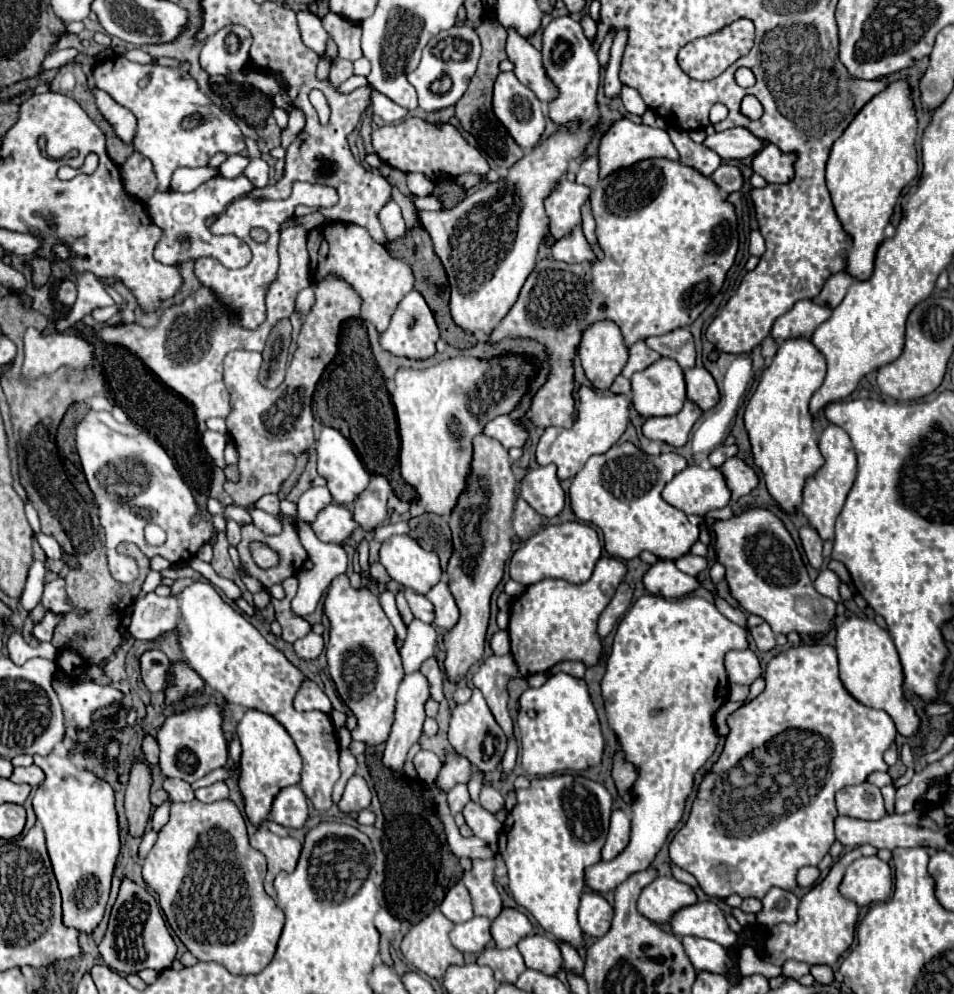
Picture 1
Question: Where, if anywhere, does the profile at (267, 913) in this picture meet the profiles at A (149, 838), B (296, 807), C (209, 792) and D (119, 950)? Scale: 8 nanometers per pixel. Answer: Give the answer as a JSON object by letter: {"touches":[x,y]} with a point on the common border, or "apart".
{"A":{"touches":[151,848]},"B":"apart","C":{"touches":[210,802]},"D":{"touches":[157,901]}}

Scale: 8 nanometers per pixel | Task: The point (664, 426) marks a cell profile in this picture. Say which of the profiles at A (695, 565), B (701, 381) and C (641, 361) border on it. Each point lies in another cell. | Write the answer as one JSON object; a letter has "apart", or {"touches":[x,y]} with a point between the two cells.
{"A":"apart","B":{"touches":[696,404]},"C":"apart"}

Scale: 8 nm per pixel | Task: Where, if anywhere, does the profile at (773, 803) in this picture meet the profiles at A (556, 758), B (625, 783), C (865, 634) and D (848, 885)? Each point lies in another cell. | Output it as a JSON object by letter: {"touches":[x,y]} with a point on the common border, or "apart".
{"A":"apart","B":"apart","C":{"touches":[859,700]},"D":"apart"}

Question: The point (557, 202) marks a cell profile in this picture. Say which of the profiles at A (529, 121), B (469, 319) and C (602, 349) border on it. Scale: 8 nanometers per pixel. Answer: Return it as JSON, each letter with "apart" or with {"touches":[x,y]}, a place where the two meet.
{"A":"apart","B":{"touches":[544,205]},"C":"apart"}

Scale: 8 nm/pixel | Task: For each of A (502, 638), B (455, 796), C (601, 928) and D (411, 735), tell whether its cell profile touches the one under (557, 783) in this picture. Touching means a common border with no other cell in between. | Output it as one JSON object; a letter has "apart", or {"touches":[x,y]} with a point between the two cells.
{"A":"apart","B":"apart","C":{"touches":[577,915]},"D":"apart"}

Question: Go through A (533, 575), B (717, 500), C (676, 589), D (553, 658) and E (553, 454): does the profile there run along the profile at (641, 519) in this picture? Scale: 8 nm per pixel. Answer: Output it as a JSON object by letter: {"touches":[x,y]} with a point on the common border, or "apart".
{"A":{"touches":[584,522]},"B":{"touches":[663,490]},"C":{"touches":[667,559]},"D":{"touches":[616,556]},"E":{"touches":[591,456]}}

